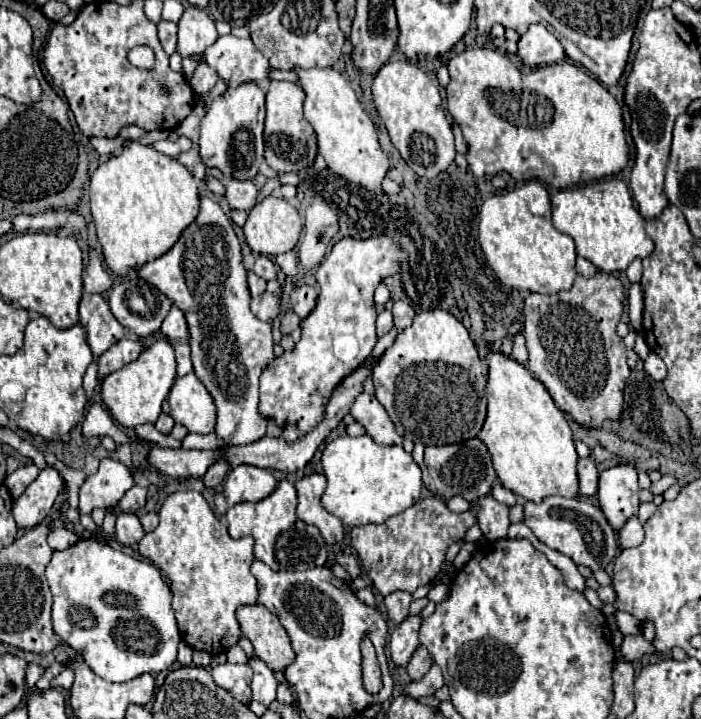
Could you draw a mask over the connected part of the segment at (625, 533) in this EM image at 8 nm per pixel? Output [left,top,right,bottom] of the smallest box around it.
[619,517,643,547]

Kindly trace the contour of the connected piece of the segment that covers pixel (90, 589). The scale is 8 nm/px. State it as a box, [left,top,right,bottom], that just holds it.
[45,539,181,683]

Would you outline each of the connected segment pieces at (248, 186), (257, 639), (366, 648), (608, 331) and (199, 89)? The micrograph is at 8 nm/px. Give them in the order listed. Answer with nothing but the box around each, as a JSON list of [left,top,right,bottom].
[[225,179,257,211],[237,605,295,673],[361,639,381,695],[525,271,629,427],[191,63,219,93]]

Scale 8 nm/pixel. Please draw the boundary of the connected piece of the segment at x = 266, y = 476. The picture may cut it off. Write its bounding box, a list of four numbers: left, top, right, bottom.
[223,465,277,505]

